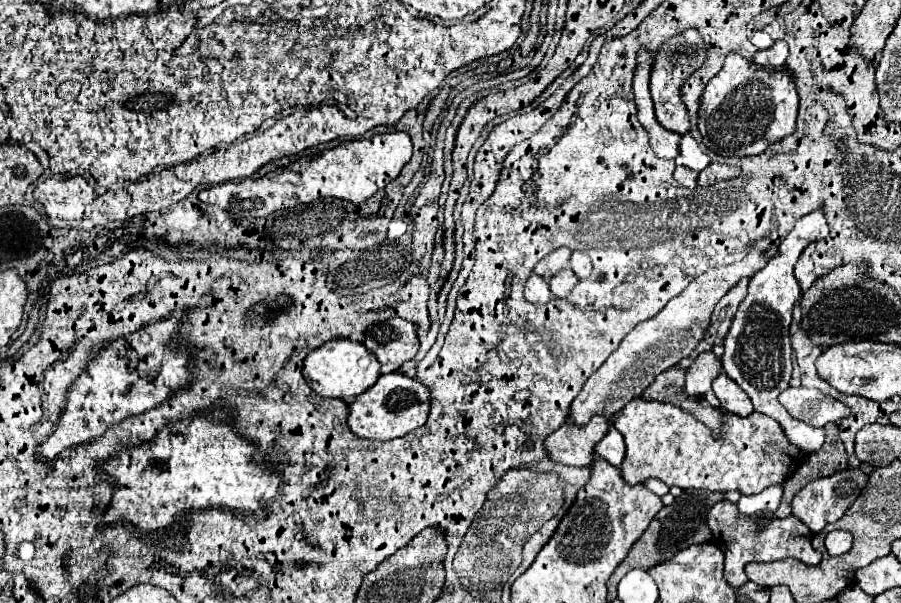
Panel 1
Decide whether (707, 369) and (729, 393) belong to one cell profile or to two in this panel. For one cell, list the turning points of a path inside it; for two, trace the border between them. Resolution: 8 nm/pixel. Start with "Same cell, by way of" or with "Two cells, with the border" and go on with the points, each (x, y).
Two cells, with the border (720, 407), (720, 402), (717, 396), (715, 396), (715, 391), (713, 390), (712, 383), (721, 375), (722, 371)

